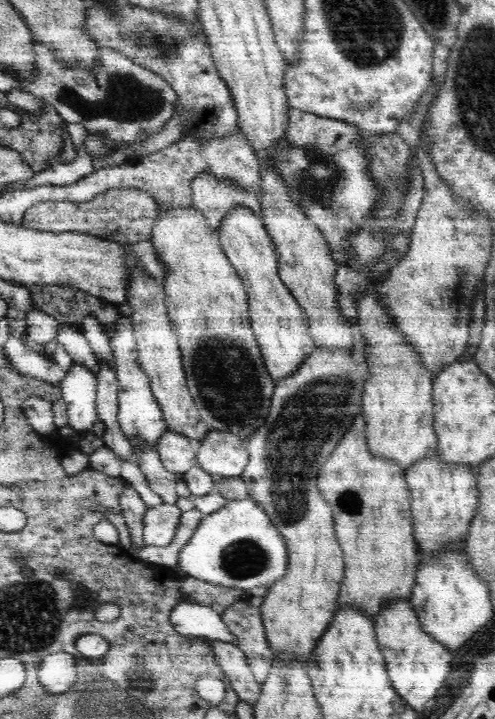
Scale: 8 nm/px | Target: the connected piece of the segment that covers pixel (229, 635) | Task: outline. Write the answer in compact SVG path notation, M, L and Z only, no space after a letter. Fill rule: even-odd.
M182 603L172 610L169 620L176 632L184 636L202 636L233 645L236 642L236 635L226 627L220 615L207 606Z

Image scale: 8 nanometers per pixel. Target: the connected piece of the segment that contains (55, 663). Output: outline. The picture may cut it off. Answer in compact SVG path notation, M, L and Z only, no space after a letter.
M56 652L42 659L38 667L38 683L50 694L64 694L77 682L76 657L67 652Z

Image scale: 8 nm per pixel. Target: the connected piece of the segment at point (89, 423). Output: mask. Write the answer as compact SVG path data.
M74 363L59 384L67 406L68 425L78 432L92 430L98 418L97 376L88 367Z

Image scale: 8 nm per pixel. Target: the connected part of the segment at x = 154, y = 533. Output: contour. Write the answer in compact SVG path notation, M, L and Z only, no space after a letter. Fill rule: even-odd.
M170 503L148 508L144 516L144 543L149 546L169 546L176 537L181 520L181 510Z

